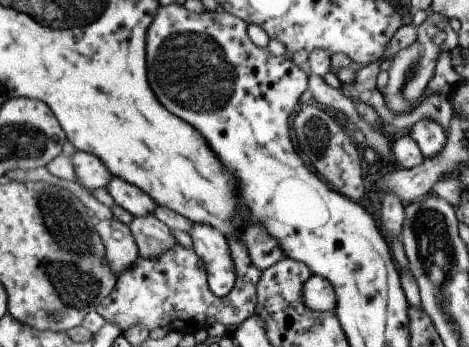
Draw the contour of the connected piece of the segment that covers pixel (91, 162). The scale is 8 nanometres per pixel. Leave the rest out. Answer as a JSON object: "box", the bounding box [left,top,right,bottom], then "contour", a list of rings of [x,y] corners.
{"box":[71,150,112,192],"contour":[[[78,150],[71,157],[71,162],[75,168],[77,183],[87,191],[92,192],[99,188],[108,187],[112,175],[95,155]]]}

